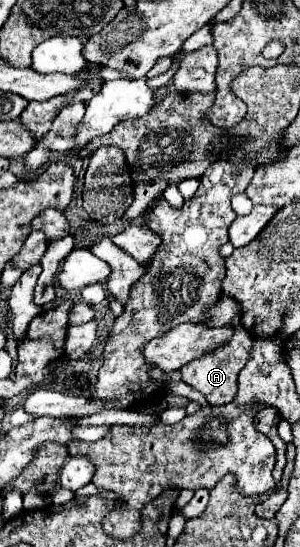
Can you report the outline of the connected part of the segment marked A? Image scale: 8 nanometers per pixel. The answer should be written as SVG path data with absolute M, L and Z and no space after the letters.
M234 327L234 335L230 337L230 343L224 343L222 347L216 347L210 351L210 355L202 355L202 359L194 359L194 363L188 363L182 367L180 375L182 381L192 385L196 391L200 391L210 407L220 407L226 403L232 403L238 391L238 373L246 365L246 359L250 357L252 351L252 337L244 331L244 327Z

